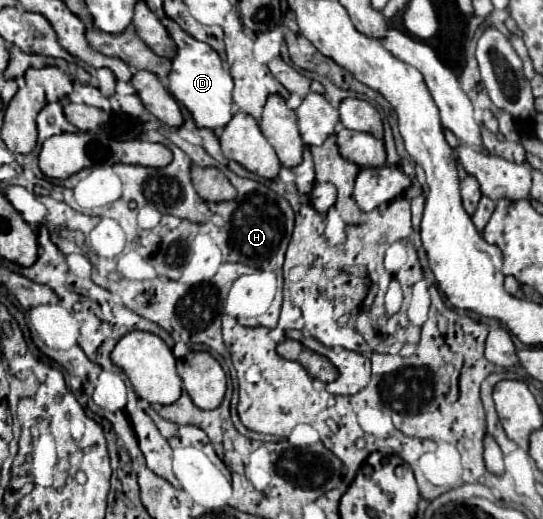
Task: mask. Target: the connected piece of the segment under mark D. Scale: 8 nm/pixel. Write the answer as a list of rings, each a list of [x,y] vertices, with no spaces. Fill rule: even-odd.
[[[164,16],[160,20],[164,28],[170,32],[172,40],[178,46],[178,52],[172,60],[172,72],[168,74],[168,92],[184,104],[184,108],[192,114],[192,120],[198,128],[210,128],[210,130],[220,130],[224,128],[232,116],[232,78],[224,70],[220,56],[204,42],[198,42],[190,34],[186,34],[172,18]]]

